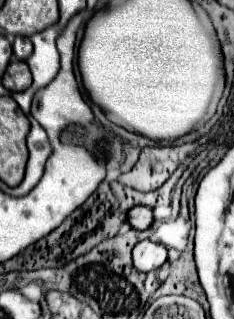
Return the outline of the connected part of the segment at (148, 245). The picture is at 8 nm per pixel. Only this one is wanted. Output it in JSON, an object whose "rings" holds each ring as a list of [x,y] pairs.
{"rings":[[[140,241],[132,251],[132,259],[136,269],[154,271],[168,261],[168,249],[154,241]]]}

